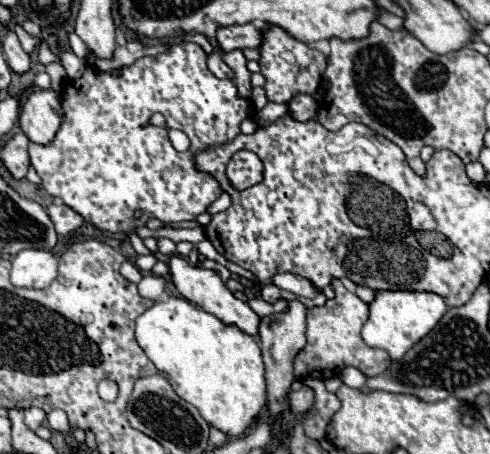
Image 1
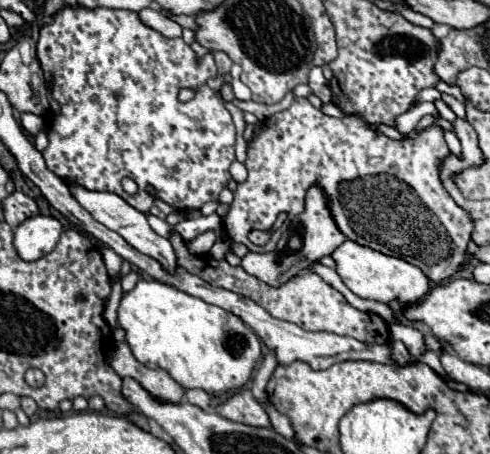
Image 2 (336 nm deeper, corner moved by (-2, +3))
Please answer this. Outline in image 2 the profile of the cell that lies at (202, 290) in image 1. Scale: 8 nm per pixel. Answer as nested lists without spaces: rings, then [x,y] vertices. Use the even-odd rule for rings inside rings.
[[[69,185],[69,189],[71,189],[73,197],[75,197],[75,199],[77,199],[77,201],[79,201],[79,203],[81,203],[81,205],[99,221],[99,223],[103,223],[107,229],[119,233],[119,235],[121,235],[133,249],[137,249],[139,253],[149,255],[151,259],[159,261],[159,263],[163,265],[165,271],[175,273],[175,269],[177,269],[177,255],[175,255],[175,251],[173,251],[169,239],[157,235],[157,233],[149,227],[147,217],[145,217],[141,211],[137,211],[137,209],[131,207],[129,203],[125,203],[125,201],[123,201],[119,195],[115,195],[115,193],[87,191],[87,189],[79,187],[79,185]]]

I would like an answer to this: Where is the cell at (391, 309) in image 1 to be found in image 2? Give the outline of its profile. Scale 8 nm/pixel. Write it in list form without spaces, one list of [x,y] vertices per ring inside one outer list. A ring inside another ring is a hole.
[[[349,239],[339,249],[335,249],[335,253],[331,257],[337,263],[337,273],[341,275],[345,285],[355,295],[359,295],[363,299],[375,299],[379,303],[385,303],[393,311],[403,311],[411,303],[421,301],[431,289],[429,279],[425,277],[425,273],[419,267],[415,267],[415,265],[411,265],[411,263],[399,259],[399,257],[375,253],[373,249],[355,245]]]

